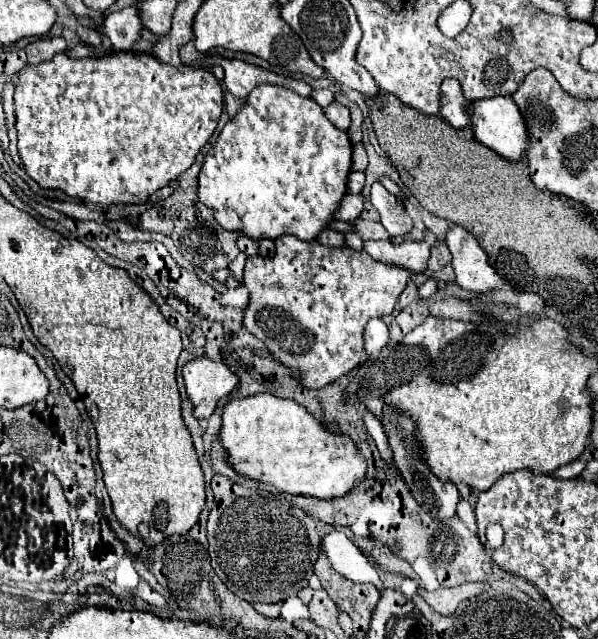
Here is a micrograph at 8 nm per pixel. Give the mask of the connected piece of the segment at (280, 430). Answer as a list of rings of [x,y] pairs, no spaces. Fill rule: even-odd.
[[[260,394],[228,402],[222,414],[220,442],[228,450],[236,472],[252,480],[266,482],[276,490],[288,494],[308,494],[322,500],[332,500],[352,492],[352,488],[360,486],[366,476],[364,456],[360,456],[360,448],[356,448],[356,442],[350,436],[324,428],[324,424],[320,424],[302,404],[272,394]]]

